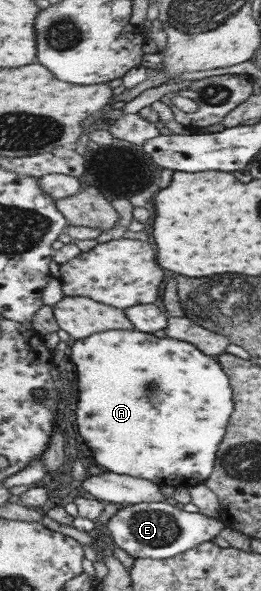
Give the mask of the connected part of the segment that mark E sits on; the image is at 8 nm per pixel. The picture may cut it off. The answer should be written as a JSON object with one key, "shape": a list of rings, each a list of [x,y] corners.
{"shape":[[[169,502],[122,505],[117,513],[109,518],[109,531],[115,537],[116,545],[134,558],[145,559],[169,559],[183,554],[201,546],[201,543],[215,539],[225,528],[220,519],[183,511],[181,506]]]}

